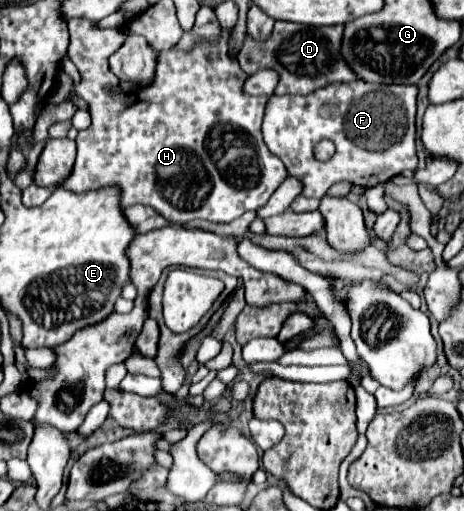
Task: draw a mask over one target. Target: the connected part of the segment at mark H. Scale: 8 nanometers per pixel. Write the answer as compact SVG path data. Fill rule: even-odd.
M75 20L75 22L67 22L67 25L70 34L69 54L67 56L71 58L71 62L81 72L81 84L75 86L73 92L89 102L89 112L91 112L93 122L91 122L91 126L87 130L81 130L79 136L77 136L77 160L73 164L71 174L63 182L53 186L53 190L55 188L63 188L63 190L69 190L69 192L75 192L75 194L83 194L83 192L91 192L91 190L117 188L119 190L119 204L123 208L133 206L133 204L151 206L159 214L163 214L171 224L187 224L187 222L197 220L197 218L199 220L209 220L209 222L233 222L235 218L239 218L247 210L259 210L259 208L263 208L267 204L267 200L273 196L273 192L279 188L279 184L287 178L287 168L283 166L283 162L275 154L271 154L267 150L267 146L263 142L261 120L263 120L263 110L265 110L267 98L255 98L255 96L243 94L243 80L247 78L247 74L239 68L239 62L229 58L229 54L227 54L227 50L229 50L229 46L227 46L229 30L222 28L221 38L217 42L199 40L195 44L195 50L191 50L191 52L169 50L169 52L159 54L159 70L157 70L157 76L155 76L155 82L151 84L151 88L145 88L143 92L139 92L135 104L125 104L119 98L105 98L105 90L103 90L105 86L115 86L117 84L117 78L109 72L107 58L123 44L123 34L119 34L115 28L111 28L111 30L95 28L95 22L79 22L79 20ZM199 186L203 186L203 200L195 198L195 192L197 192Z

